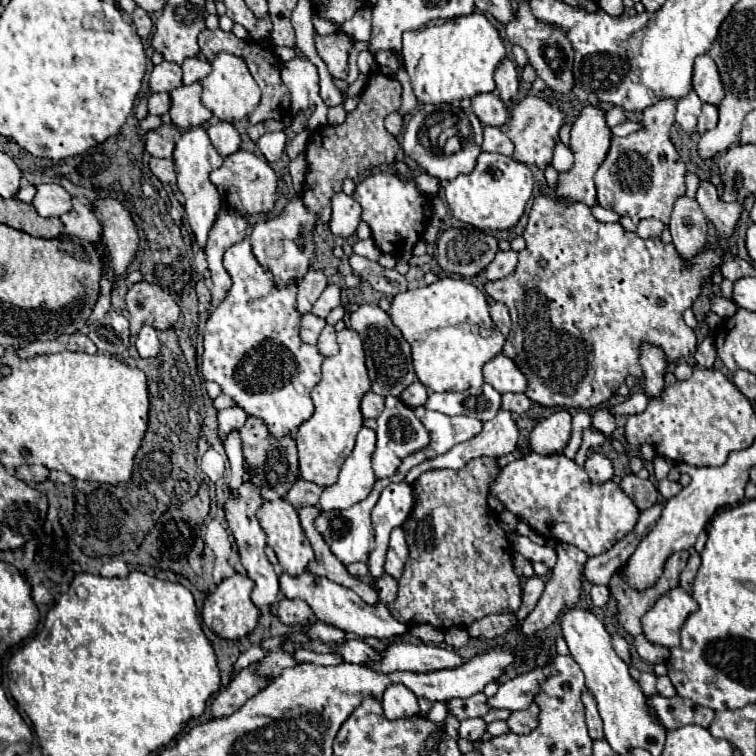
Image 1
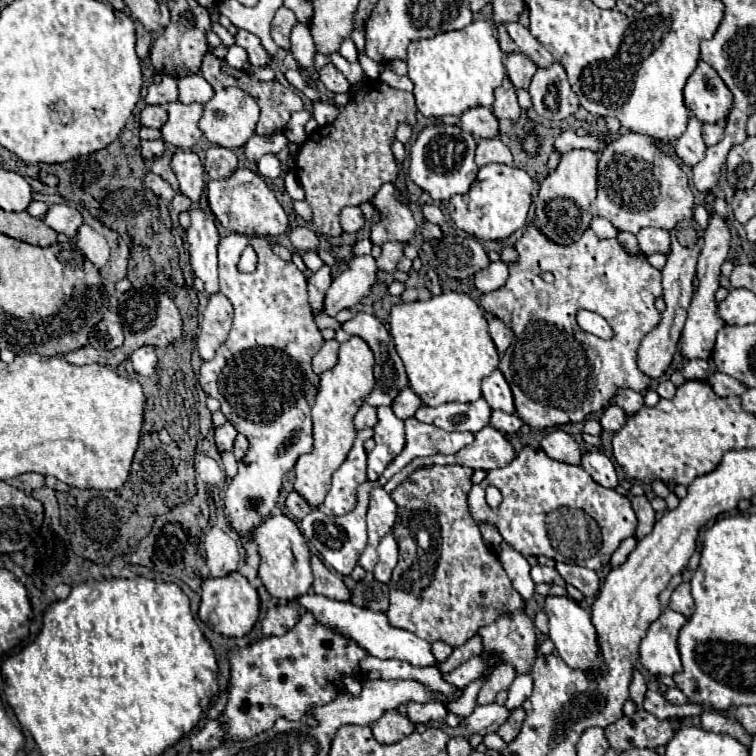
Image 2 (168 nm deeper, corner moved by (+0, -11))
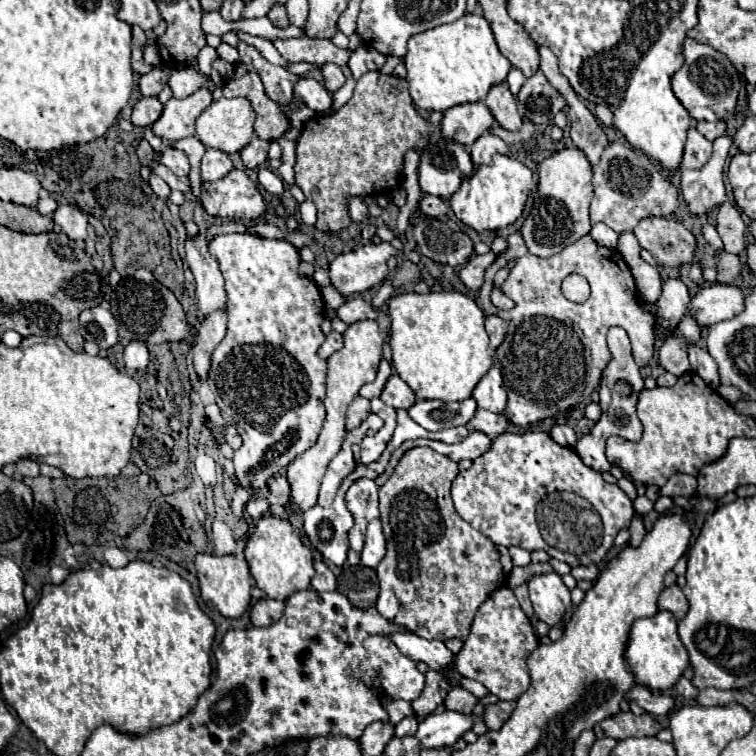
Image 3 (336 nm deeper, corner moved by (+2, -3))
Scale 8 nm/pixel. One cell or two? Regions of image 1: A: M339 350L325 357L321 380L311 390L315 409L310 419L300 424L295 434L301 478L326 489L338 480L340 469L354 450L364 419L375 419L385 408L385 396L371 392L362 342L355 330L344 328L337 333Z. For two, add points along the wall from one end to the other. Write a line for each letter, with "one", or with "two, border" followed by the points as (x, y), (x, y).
A: two, border (370, 391), (361, 398), (358, 405), (364, 418)

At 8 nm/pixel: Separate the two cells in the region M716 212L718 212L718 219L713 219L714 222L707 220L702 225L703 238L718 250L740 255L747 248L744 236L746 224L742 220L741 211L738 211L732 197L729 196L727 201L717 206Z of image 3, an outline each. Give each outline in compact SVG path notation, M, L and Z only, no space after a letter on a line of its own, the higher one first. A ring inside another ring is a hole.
M729 196L727 201L717 206L716 212L718 219L713 221L723 244L723 252L740 255L747 248L744 236L746 224L742 220L741 211L738 211L732 197Z
M707 220L707 222L702 225L701 229L703 238L705 241L710 243L712 247L718 249L718 250L723 250L723 244L722 241L720 240L720 237L718 235L718 230L716 230L714 222Z

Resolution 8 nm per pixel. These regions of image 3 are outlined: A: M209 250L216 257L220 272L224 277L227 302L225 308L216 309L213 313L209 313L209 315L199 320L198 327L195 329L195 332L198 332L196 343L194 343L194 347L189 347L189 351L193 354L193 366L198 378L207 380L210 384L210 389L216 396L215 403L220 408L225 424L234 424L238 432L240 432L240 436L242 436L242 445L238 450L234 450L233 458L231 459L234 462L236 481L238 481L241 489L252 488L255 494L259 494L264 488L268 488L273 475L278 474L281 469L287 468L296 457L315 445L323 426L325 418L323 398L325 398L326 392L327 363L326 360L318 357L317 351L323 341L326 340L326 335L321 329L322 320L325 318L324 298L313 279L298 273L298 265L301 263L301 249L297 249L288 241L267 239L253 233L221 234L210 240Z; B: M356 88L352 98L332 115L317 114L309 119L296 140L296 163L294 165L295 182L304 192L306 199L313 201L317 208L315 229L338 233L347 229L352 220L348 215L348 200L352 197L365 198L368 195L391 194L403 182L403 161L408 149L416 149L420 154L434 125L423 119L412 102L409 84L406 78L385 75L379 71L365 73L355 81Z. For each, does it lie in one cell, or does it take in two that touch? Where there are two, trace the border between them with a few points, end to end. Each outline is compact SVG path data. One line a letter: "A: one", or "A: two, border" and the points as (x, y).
A: two, border (225, 308), (227, 313), (226, 331), (210, 355), (207, 379)
B: one

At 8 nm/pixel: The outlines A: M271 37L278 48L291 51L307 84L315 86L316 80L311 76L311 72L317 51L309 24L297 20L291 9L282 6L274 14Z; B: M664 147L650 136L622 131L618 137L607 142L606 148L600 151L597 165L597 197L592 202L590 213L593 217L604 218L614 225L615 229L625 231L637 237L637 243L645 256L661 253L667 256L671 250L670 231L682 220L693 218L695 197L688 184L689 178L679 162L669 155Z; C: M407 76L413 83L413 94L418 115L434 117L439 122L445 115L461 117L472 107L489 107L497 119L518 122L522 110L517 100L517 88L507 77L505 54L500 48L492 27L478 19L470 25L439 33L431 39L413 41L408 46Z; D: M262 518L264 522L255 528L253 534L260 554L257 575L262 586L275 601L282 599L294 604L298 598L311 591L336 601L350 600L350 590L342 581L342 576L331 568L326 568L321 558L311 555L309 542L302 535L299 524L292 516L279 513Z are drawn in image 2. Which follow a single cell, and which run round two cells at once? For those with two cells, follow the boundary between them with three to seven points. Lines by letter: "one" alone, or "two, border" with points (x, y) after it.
A: two, border (297, 20), (289, 32), (289, 50)
B: two, border (669, 232), (665, 228), (644, 226), (634, 235)
C: two, border (506, 76), (493, 91), (494, 99), (491, 108)
D: two, border (311, 555), (310, 567), (313, 580), (310, 588), (312, 590)

